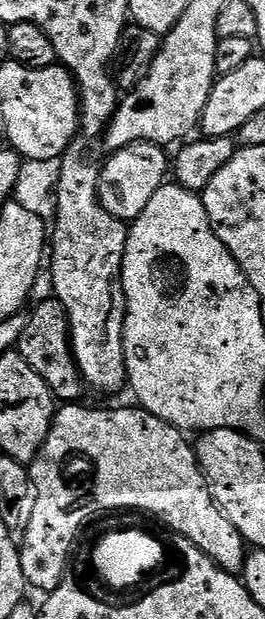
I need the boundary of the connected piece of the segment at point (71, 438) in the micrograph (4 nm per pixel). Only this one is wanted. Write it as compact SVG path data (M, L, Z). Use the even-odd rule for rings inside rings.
M67 402L56 411L55 420L51 424L49 434L45 438L41 450L35 455L35 459L29 465L31 484L35 488L35 501L33 502L32 517L29 518L27 529L21 534L21 547L19 549L21 570L25 574L28 585L34 591L36 588L37 591L43 592L42 594L50 594L53 590L57 590L57 586L61 586L63 577L67 574L69 561L72 559L73 549L77 544L75 539L78 538L79 531L83 528L83 523L94 512L111 512L114 508L136 508L139 512L148 512L149 515L156 516L159 520L164 520L168 524L164 525L174 535L184 536L189 542L193 542L193 546L197 546L206 556L213 558L213 562L217 562L217 566L221 566L225 571L232 574L242 573L245 566L245 558L249 551L249 545L237 530L237 526L233 526L233 522L229 522L227 515L219 509L219 503L213 498L211 488L207 484L207 479L203 476L203 468L199 465L199 459L195 457L195 449L192 441L187 441L190 439L169 422L165 422L161 418L149 414L144 408L138 406L132 406L132 408L82 408L83 406L79 402Z

